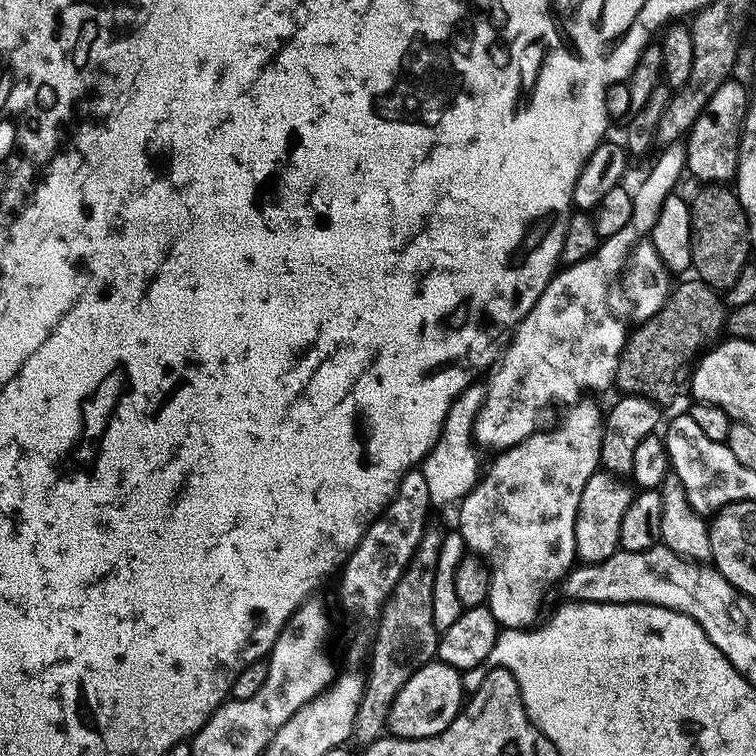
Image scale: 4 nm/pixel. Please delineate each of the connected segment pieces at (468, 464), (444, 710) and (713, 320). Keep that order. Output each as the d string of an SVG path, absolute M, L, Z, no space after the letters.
M477 382L466 386L466 390L462 390L462 394L454 398L446 414L446 422L442 426L438 442L428 451L427 458L422 461L422 471L433 505L439 506L439 504L448 504L451 500L453 502L463 500L481 475L482 464L480 468L480 460L476 457L477 449L472 439L472 424L476 420L483 401L483 383Z
M433 658L426 666L422 666L398 690L398 696L390 706L387 731L393 736L401 736L407 740L430 738L442 734L450 722L454 722L466 700L464 684L460 681L461 669L443 664Z
M698 278L691 279L682 281L677 288L675 285L669 291L668 301L662 306L662 310L658 310L658 314L654 314L654 318L637 323L636 329L627 333L614 381L615 387L621 388L621 393L641 396L654 401L658 406L665 406L671 400L678 399L680 391L689 387L696 361L705 349L721 339L726 328L726 305L721 293L708 284L703 284Z

